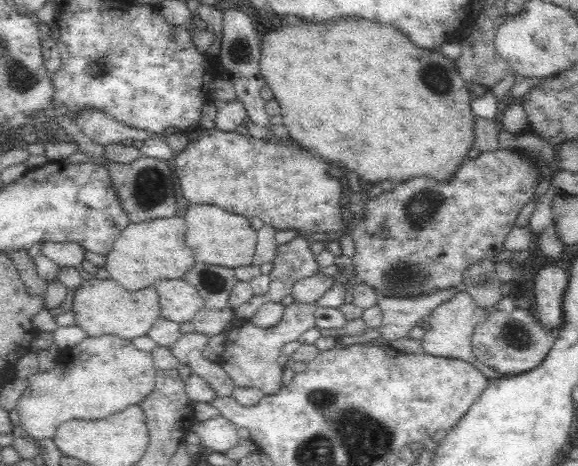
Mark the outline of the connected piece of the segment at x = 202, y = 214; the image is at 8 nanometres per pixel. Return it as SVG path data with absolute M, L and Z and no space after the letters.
M190 204L182 215L186 225L185 241L193 250L195 261L231 268L252 265L257 245L257 232L249 224L249 218L209 204Z

